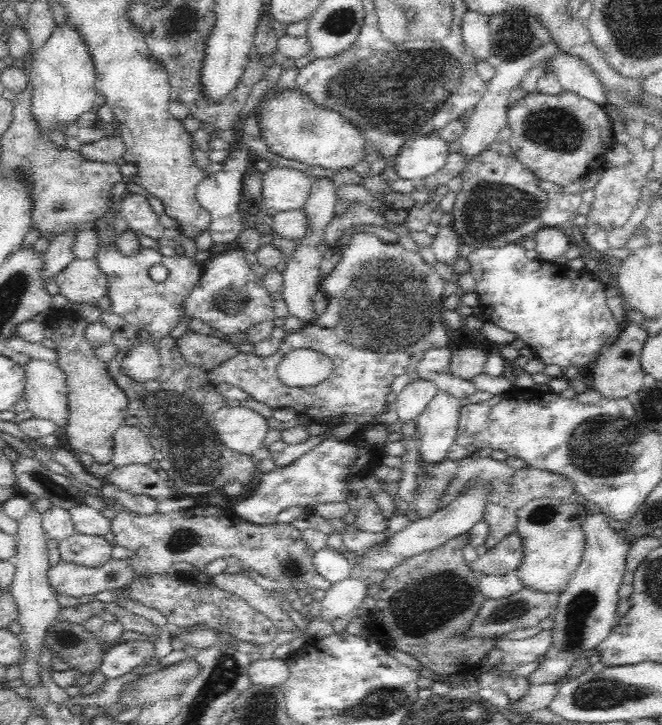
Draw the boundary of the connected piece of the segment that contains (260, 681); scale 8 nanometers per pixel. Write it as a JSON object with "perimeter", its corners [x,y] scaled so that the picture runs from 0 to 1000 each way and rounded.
{"perimeter":[[[387,909],[379,912],[376,923],[378,942],[400,949],[424,948],[437,934],[437,921],[431,909]]]}

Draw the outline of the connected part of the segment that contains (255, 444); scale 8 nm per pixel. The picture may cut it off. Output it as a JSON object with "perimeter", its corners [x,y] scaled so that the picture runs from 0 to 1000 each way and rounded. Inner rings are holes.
{"perimeter":[[[360,556],[332,563],[323,571],[320,585],[326,601],[341,618],[378,629],[394,619],[406,596],[402,578]]]}

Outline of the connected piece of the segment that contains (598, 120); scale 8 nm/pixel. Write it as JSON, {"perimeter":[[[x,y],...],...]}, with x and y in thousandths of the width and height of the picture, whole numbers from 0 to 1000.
{"perimeter":[[[813,124],[798,128],[766,148],[766,174],[772,179],[766,194],[773,214],[813,247],[850,258],[903,236],[927,193],[911,146],[858,126],[837,132]]]}

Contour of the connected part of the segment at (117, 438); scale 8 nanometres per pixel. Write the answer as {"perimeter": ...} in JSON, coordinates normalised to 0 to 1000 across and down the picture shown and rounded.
{"perimeter":[[[181,588],[172,601],[172,626],[169,641],[186,646],[196,640],[221,640],[234,634],[236,621],[230,618],[216,593],[208,588]]]}

